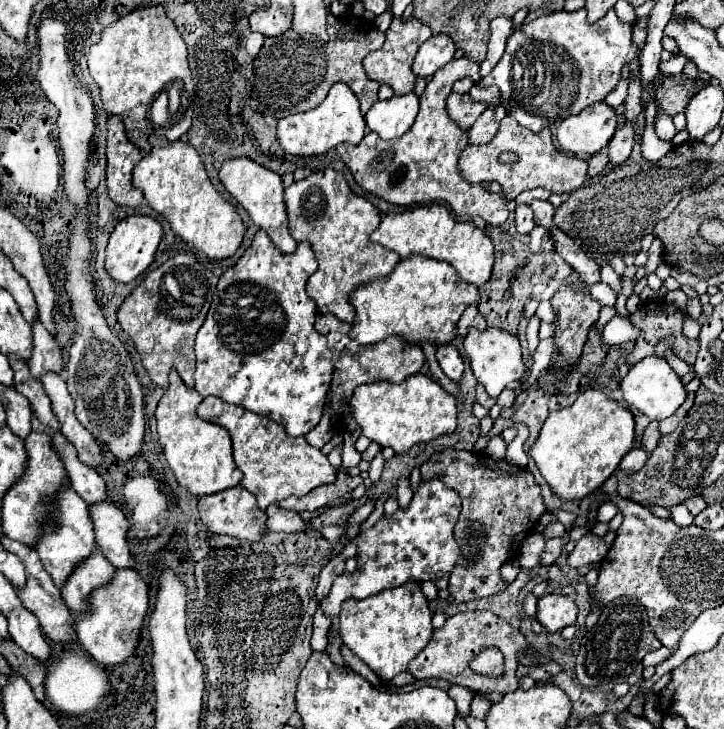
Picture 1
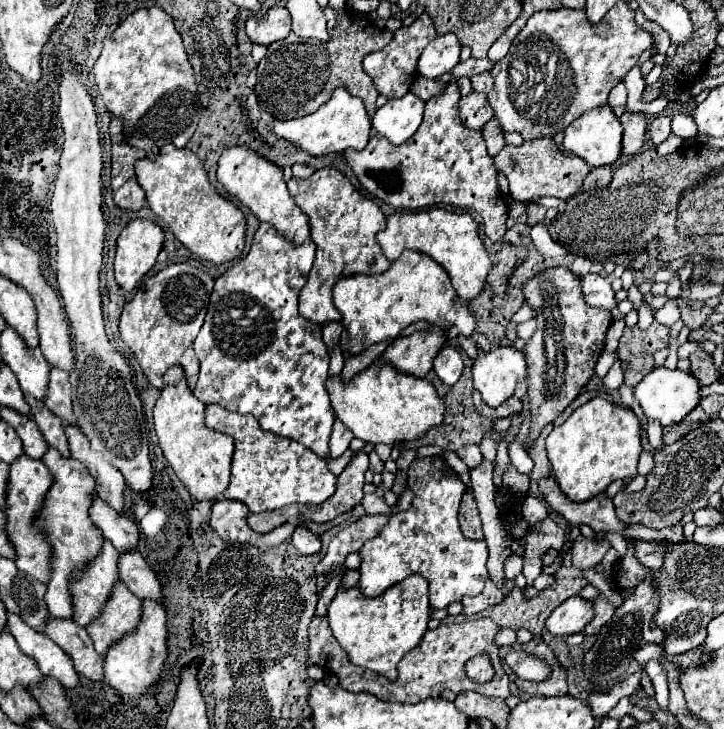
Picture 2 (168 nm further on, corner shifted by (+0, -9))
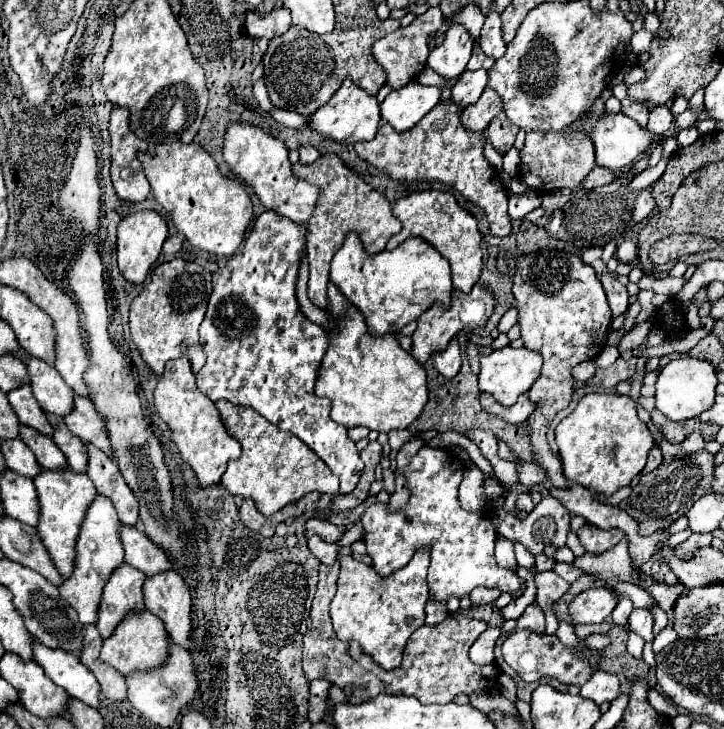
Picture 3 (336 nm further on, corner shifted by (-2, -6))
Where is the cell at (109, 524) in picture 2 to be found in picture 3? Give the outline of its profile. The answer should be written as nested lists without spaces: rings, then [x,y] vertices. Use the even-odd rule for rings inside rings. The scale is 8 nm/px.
[[[122,525],[120,541],[126,553],[124,561],[132,567],[138,567],[144,575],[154,575],[162,569],[172,569],[172,563],[166,559],[166,555],[136,527]]]

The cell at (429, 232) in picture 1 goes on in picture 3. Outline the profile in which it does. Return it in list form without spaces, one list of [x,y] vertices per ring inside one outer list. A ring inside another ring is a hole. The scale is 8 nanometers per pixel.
[[[422,191],[412,193],[408,197],[402,197],[394,205],[394,215],[402,223],[402,231],[390,237],[386,243],[386,249],[396,249],[402,241],[410,237],[420,237],[426,243],[430,243],[442,257],[450,261],[452,267],[452,285],[454,289],[462,293],[470,293],[476,281],[480,279],[480,261],[482,261],[482,235],[478,231],[474,215],[470,215],[466,209],[458,205],[458,201],[444,191]]]

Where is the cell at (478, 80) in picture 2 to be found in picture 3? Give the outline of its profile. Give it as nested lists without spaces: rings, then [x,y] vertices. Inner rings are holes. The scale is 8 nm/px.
[[[474,49],[472,51],[472,59],[468,61],[468,69],[470,71],[478,71],[478,69],[490,69],[494,65],[494,59],[490,59],[490,57],[486,57],[480,49]]]

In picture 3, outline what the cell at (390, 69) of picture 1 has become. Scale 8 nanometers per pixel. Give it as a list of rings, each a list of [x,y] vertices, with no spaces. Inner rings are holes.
[[[430,7],[426,13],[418,15],[408,27],[400,27],[398,31],[382,37],[380,41],[374,43],[372,47],[372,55],[378,61],[378,65],[386,71],[386,83],[392,89],[404,87],[410,81],[416,81],[416,77],[424,71],[426,67],[426,59],[428,59],[428,39],[432,33],[440,31],[444,25],[444,17],[442,11],[438,7]]]

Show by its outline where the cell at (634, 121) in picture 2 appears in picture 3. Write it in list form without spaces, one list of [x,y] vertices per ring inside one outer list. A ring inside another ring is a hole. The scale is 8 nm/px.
[[[624,99],[622,101],[622,113],[624,115],[628,115],[628,117],[632,117],[634,121],[638,121],[640,125],[642,125],[642,129],[646,127],[646,123],[648,123],[648,107],[644,105],[644,103],[634,103],[632,99]]]

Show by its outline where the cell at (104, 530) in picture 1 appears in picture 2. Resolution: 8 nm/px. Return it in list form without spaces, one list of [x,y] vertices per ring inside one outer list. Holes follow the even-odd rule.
[[[138,550],[132,552],[124,552],[120,554],[118,560],[118,568],[120,568],[120,578],[122,582],[142,600],[152,598],[156,602],[164,602],[162,596],[162,586],[160,580],[156,578],[156,572],[146,564],[146,560],[140,556]]]

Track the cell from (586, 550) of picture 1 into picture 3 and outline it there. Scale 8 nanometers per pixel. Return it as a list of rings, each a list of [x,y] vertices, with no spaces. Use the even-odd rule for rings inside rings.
[[[584,525],[578,529],[578,539],[580,539],[582,547],[586,549],[586,553],[590,553],[590,555],[600,555],[600,553],[612,549],[622,537],[624,535],[618,529],[602,531],[594,525]]]

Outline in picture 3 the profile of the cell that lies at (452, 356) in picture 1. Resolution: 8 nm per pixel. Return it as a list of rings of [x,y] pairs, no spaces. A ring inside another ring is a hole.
[[[452,339],[442,353],[434,353],[432,363],[440,375],[444,375],[446,379],[452,379],[460,371],[460,363],[462,363],[458,339]]]

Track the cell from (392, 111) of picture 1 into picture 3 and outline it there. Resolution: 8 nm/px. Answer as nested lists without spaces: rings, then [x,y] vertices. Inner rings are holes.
[[[412,81],[406,87],[392,91],[380,105],[380,113],[382,119],[394,127],[394,131],[402,133],[412,129],[424,115],[428,115],[438,101],[438,87],[426,87]]]

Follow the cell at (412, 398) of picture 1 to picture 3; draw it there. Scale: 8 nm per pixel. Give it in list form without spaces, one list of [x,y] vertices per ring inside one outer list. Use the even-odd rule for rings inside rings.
[[[332,283],[328,285],[328,299],[328,311],[336,317],[340,333],[330,335],[328,355],[322,359],[314,393],[332,401],[330,417],[348,429],[368,427],[370,431],[388,433],[410,427],[428,403],[424,367],[398,345],[394,335],[370,335],[358,309],[350,307]]]

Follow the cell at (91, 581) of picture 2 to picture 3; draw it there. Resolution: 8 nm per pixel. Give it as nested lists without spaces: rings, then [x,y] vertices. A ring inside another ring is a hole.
[[[128,563],[118,565],[108,577],[98,607],[98,621],[96,621],[96,627],[104,639],[112,635],[114,627],[120,623],[126,611],[144,607],[142,579],[144,573]]]

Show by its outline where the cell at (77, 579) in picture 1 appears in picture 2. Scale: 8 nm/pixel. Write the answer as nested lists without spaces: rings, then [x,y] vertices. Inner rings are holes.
[[[118,582],[108,598],[102,614],[86,630],[94,640],[94,648],[100,656],[108,652],[108,646],[136,630],[142,614],[142,600],[134,596],[124,582]]]

